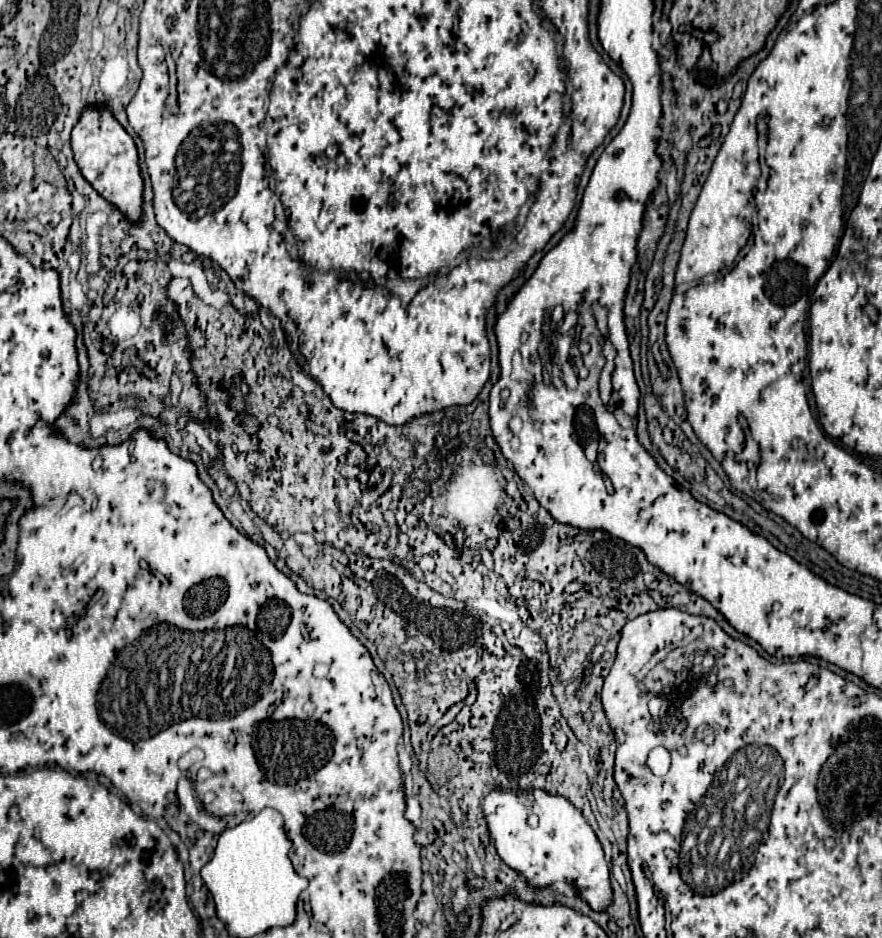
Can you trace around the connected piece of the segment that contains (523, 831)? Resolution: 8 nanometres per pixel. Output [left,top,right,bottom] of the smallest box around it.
[482,787,610,911]

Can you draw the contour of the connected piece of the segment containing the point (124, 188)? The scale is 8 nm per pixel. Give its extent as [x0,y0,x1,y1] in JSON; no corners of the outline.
[72,105,144,219]

